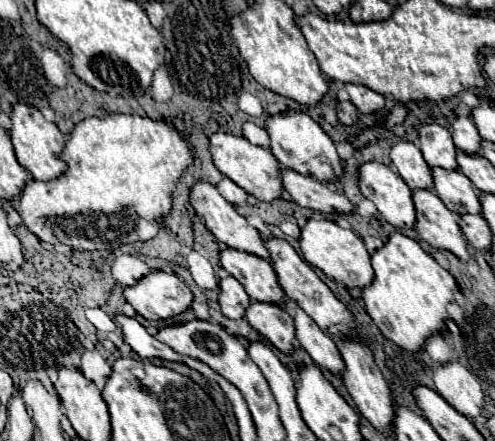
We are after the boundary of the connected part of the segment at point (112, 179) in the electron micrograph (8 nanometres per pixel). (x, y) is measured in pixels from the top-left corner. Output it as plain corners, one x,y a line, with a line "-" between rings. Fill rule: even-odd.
112,113
108,117
88,117
72,131
62,159
68,163
68,171
54,181
30,179
20,195
18,213
24,225
48,245
66,243
76,251
106,251
120,245
152,239
164,217
172,209
172,191
184,169
194,163
194,147
190,139
176,127
176,119
148,119
140,115

